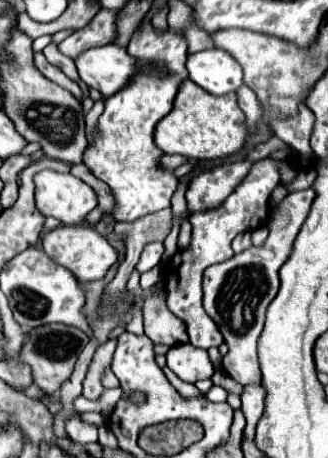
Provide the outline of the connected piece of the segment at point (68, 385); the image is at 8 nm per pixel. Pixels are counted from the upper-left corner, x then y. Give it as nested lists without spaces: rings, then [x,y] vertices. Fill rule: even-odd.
[[[92,339],[90,343],[88,343],[88,347],[80,353],[80,357],[78,357],[78,363],[76,363],[76,367],[74,367],[74,373],[72,373],[72,377],[62,385],[62,389],[60,389],[60,401],[64,401],[64,409],[68,409],[68,413],[76,413],[74,409],[72,409],[72,397],[78,397],[80,393],[82,393],[82,381],[84,381],[84,377],[86,377],[86,371],[88,371],[88,365],[90,365],[90,361],[92,361],[92,355],[94,355],[94,351],[96,351],[96,347],[98,347],[100,343],[96,341],[96,339]]]

